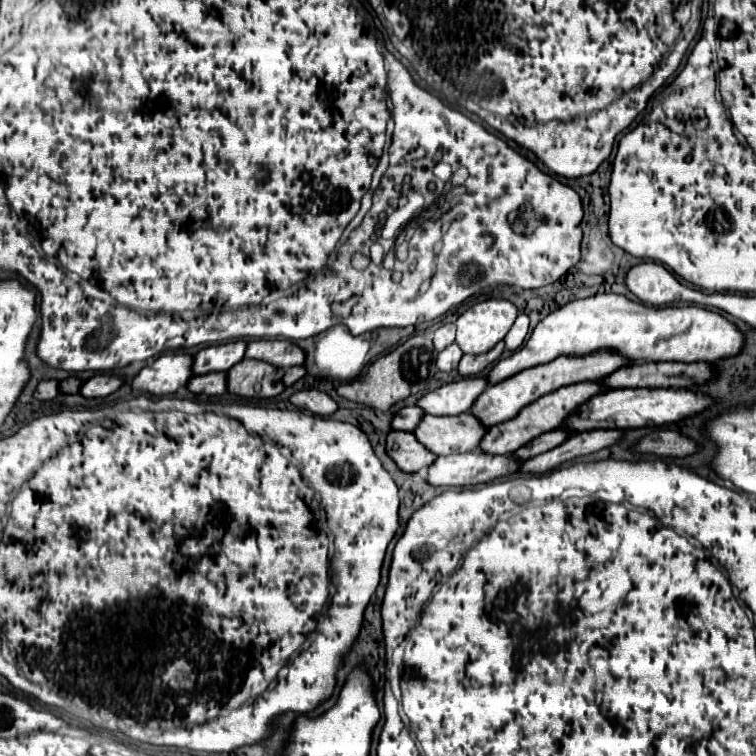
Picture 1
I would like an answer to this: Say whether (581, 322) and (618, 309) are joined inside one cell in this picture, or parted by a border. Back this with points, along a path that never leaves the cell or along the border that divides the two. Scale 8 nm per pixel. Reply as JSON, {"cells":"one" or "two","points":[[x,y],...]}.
{"cells":"one","points":[[601,322]]}

